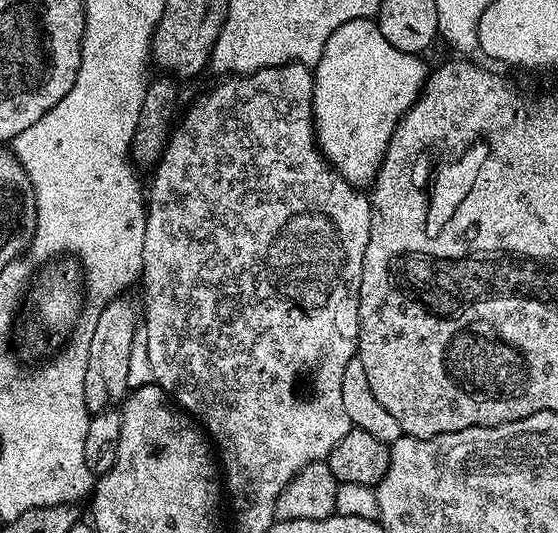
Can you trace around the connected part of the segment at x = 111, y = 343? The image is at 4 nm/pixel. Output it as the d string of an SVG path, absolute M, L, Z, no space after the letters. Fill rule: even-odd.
M115 299L97 310L98 318L94 321L94 330L88 333L88 359L84 367L84 403L87 414L102 413L111 407L121 406L131 388L130 355L132 343L140 329L140 313L127 299Z

